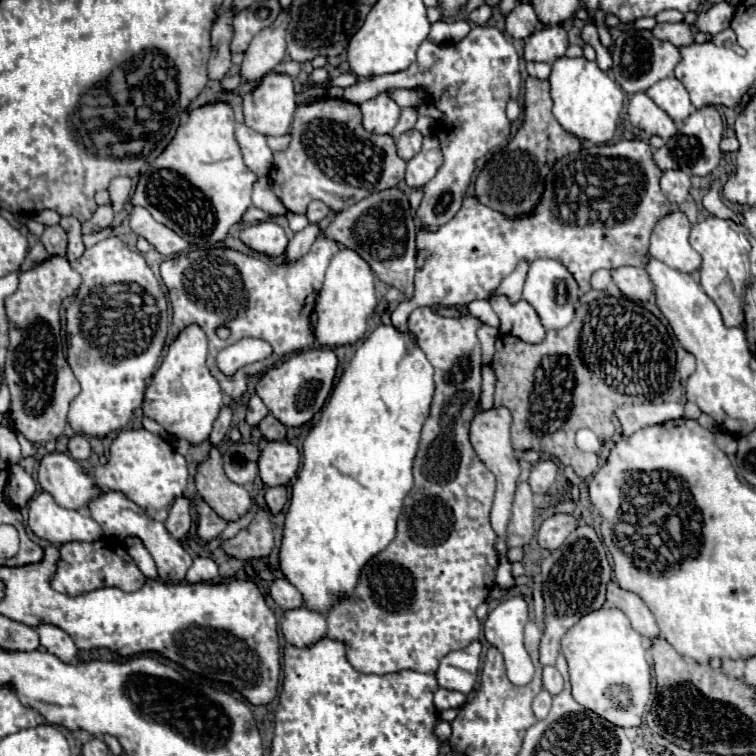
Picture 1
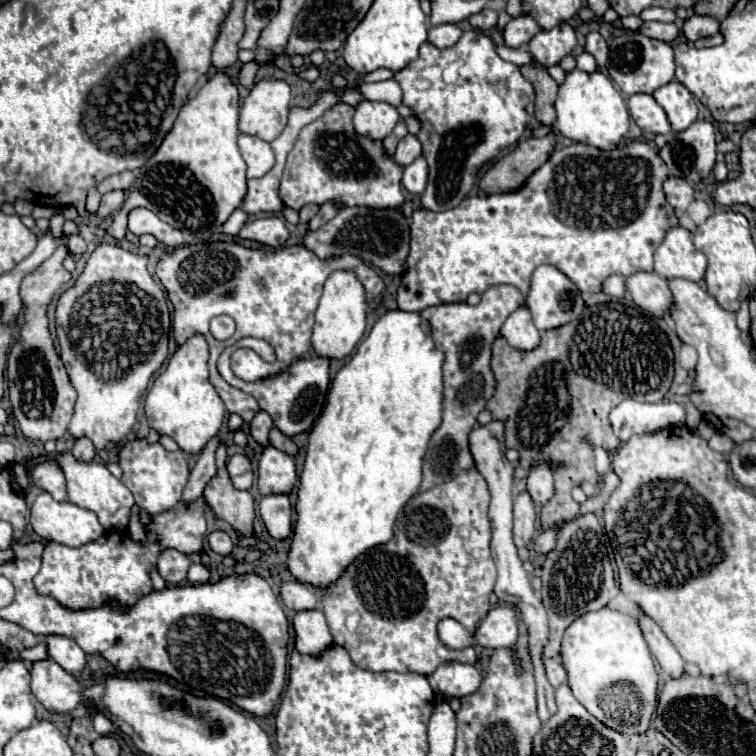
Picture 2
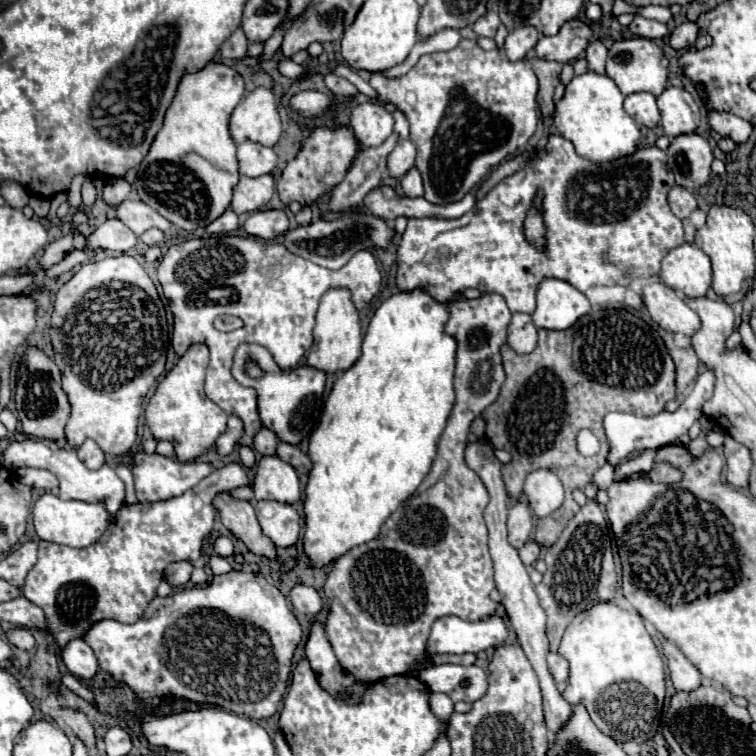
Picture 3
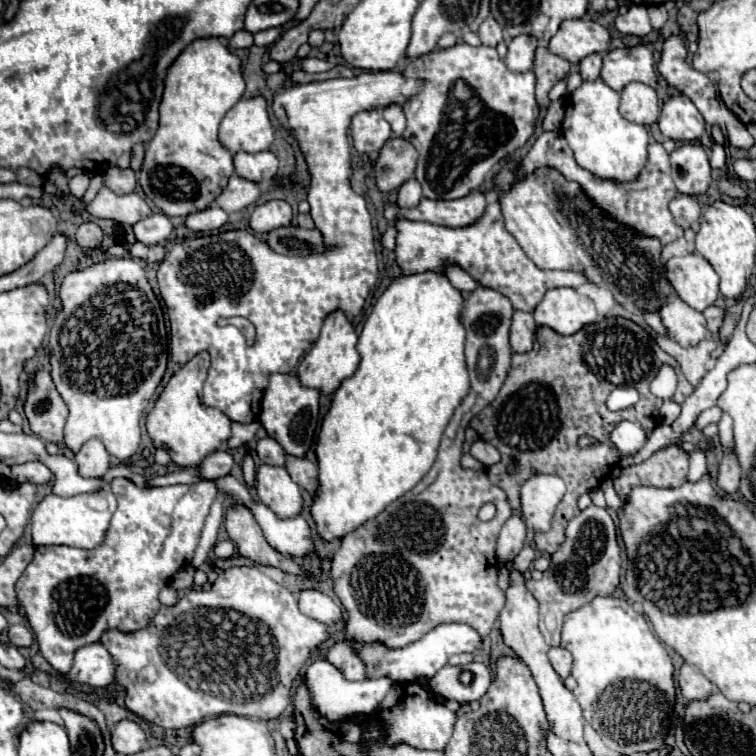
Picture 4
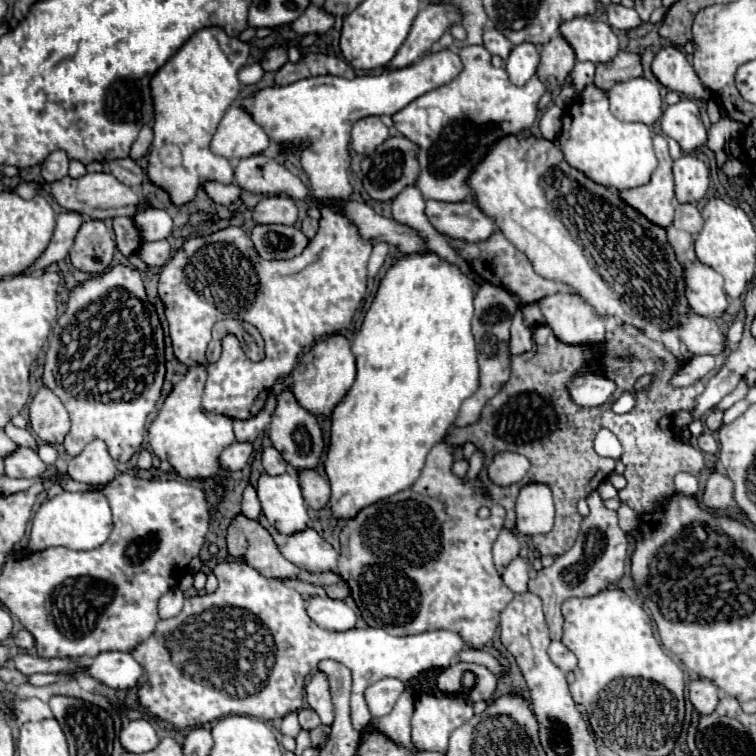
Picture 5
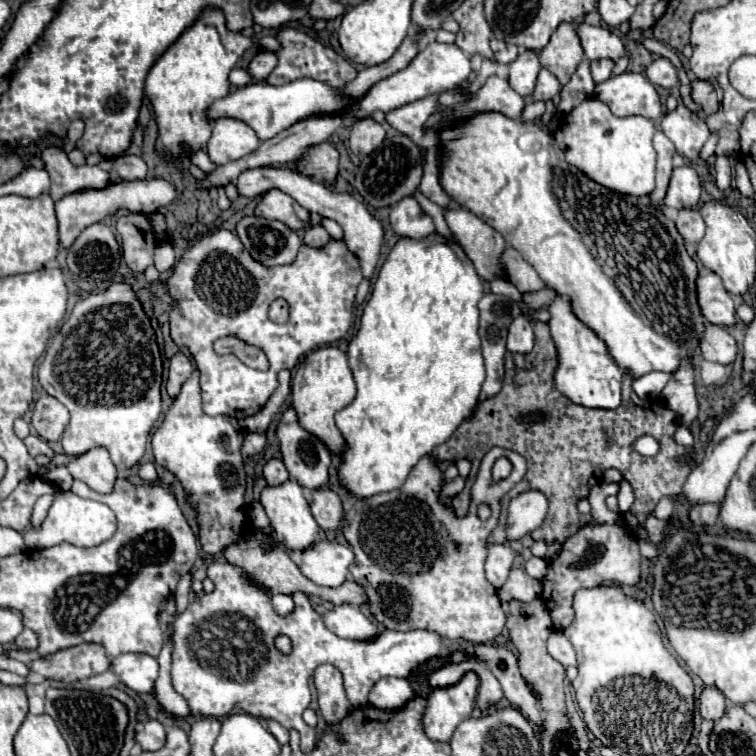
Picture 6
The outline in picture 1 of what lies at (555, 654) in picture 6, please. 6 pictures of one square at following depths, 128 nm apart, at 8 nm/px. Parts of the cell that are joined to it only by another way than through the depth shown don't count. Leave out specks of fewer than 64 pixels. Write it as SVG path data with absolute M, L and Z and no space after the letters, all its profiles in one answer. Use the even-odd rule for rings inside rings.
M546 666L544 668L542 688L548 690L552 696L556 696L556 694L560 694L564 690L564 678L560 676L560 672L554 666Z

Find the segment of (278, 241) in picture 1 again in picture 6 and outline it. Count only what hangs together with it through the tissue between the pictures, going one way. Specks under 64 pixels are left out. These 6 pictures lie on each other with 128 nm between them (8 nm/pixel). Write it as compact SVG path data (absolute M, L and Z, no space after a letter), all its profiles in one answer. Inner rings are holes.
M280 190L266 192L264 198L258 202L254 214L268 218L268 220L284 222L292 230L304 228L310 218L310 212L306 208L302 208L296 200L292 200L288 194L280 192Z

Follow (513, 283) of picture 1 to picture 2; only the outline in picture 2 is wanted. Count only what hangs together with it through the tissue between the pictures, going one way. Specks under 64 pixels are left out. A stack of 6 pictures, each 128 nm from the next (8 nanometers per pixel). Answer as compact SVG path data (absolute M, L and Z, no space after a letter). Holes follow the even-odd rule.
M512 284L492 286L482 294L478 306L462 304L440 304L420 312L430 322L432 340L436 350L444 352L444 400L442 400L442 424L432 434L428 452L422 466L422 486L416 496L404 506L404 520L396 522L394 534L398 542L388 542L364 552L352 566L346 568L344 576L324 592L322 610L328 620L332 638L344 646L352 662L370 672L418 672L432 674L446 660L462 660L468 664L476 662L474 648L452 650L438 638L438 622L444 618L458 620L468 632L474 632L478 622L490 610L488 596L492 594L496 580L496 566L490 556L490 520L488 504L490 490L482 474L476 470L474 458L468 448L470 418L472 428L476 426L478 414L484 410L486 400L494 392L494 378L490 372L490 346L500 334L504 320L524 304L522 292Z

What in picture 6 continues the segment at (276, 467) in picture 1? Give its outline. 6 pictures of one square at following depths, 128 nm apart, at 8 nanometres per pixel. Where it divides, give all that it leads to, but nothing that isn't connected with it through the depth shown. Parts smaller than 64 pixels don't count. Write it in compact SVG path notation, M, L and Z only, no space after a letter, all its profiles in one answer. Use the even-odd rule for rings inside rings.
M286 480L284 484L278 486L266 486L260 494L260 502L270 518L272 530L274 530L274 538L284 544L290 550L304 550L308 548L308 544L312 544L318 534L320 534L320 526L316 524L316 520L310 514L310 506L302 494L302 486L294 480Z

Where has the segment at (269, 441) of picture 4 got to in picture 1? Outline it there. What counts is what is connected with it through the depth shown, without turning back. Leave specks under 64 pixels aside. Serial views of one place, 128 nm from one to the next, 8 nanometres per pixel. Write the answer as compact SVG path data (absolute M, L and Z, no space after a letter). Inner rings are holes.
M252 394L248 398L248 410L246 410L246 422L250 426L258 426L258 422L268 414L266 404L262 402L262 398L258 394Z

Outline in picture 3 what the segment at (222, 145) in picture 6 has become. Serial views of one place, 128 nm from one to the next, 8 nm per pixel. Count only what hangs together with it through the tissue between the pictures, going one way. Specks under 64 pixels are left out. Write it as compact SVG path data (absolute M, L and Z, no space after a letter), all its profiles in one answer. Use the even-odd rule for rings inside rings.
M260 86L246 94L232 112L230 132L236 144L252 140L264 146L274 146L282 132L274 90Z

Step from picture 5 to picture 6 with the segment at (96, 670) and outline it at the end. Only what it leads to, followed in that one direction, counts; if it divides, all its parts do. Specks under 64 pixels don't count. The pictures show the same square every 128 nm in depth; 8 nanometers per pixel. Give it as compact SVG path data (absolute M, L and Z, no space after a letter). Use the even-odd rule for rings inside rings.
M120 654L112 658L110 670L130 690L150 692L158 676L158 662L156 658L144 656L144 654Z

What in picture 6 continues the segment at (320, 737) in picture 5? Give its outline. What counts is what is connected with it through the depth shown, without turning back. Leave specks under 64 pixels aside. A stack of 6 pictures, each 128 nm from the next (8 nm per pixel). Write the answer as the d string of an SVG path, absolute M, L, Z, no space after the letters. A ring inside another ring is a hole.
M216 560L208 566L208 578L214 582L214 592L204 594L188 604L188 608L176 618L172 632L172 686L188 702L190 714L194 718L224 718L230 712L246 712L256 718L276 720L284 728L296 728L300 732L300 748L304 754L315 748L319 734L315 727L304 724L302 712L311 702L309 679L312 678L318 664L334 664L344 676L344 688L350 704L354 708L364 708L370 688L386 676L406 678L418 664L424 664L430 658L446 654L446 644L440 634L430 630L410 630L410 632L392 632L380 630L370 640L344 640L334 632L324 628L318 612L310 606L304 592L294 592L294 612L280 616L272 606L272 596L262 588L252 576L226 560ZM288 636L292 640L292 652L282 654L276 648L276 638Z

